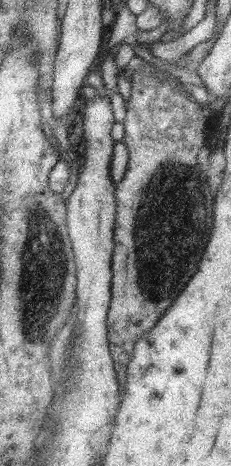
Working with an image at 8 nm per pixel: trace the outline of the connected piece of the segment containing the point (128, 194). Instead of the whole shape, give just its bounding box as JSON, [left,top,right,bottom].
[106,63,214,395]

